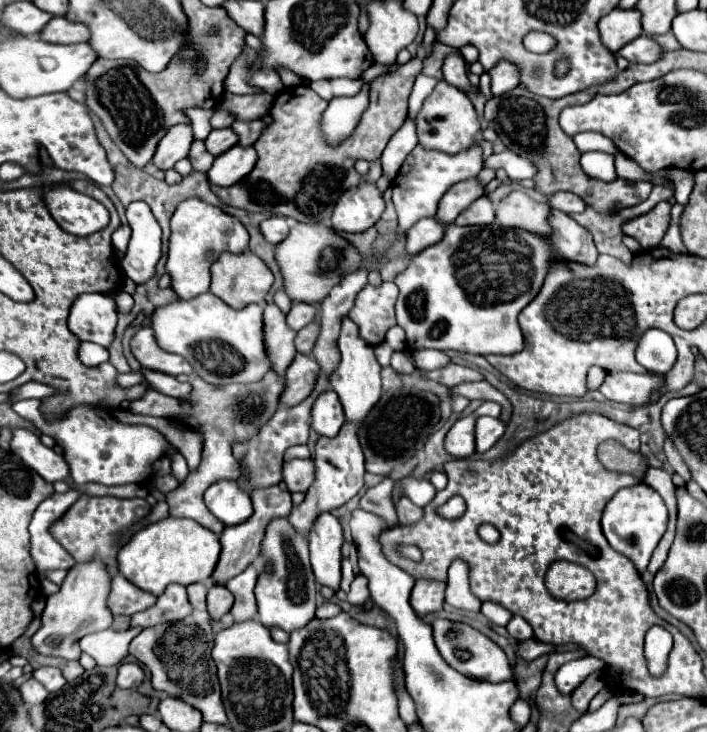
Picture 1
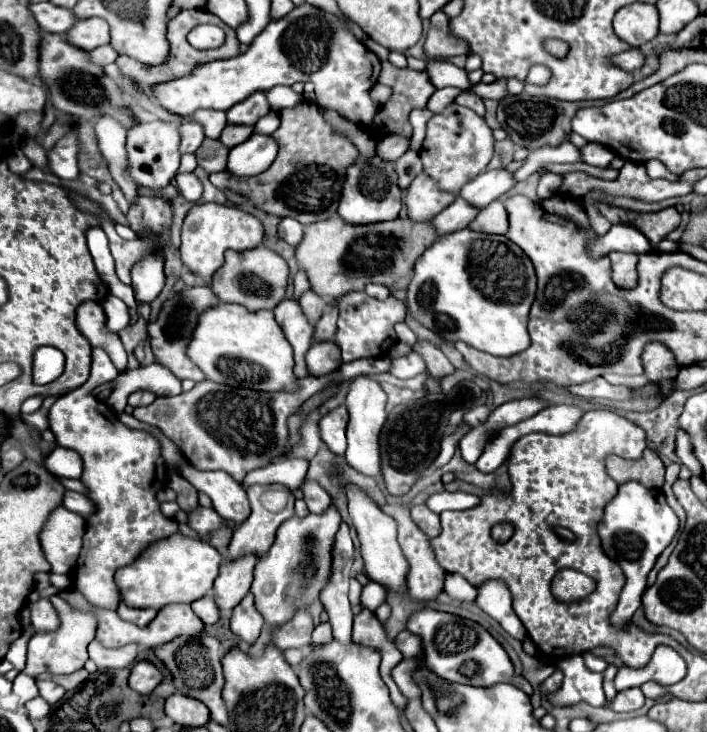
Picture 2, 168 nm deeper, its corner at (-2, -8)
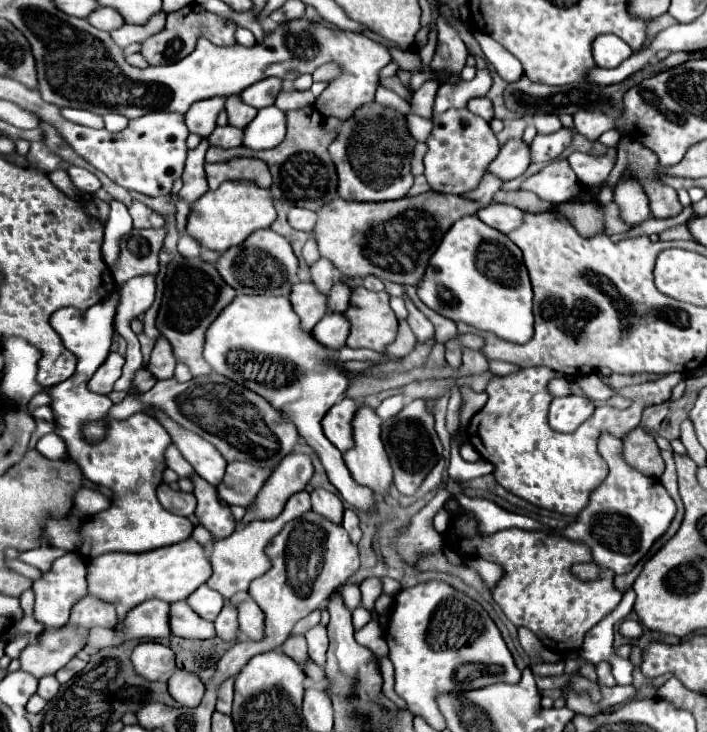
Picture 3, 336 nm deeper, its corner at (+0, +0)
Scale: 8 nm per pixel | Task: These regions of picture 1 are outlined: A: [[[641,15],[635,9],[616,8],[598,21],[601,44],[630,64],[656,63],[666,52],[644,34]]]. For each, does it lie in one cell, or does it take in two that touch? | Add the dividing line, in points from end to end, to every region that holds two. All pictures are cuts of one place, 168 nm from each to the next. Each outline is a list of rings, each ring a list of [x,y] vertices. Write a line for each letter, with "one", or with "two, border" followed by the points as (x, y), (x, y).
A: two, border (643, 34), (628, 41), (618, 53)

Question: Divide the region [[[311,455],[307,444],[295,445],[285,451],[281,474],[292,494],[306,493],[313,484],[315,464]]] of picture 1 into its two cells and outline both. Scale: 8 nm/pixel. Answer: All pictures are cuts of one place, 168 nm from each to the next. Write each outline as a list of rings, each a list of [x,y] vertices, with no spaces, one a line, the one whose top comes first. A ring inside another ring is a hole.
[[[299,444],[292,447],[289,447],[284,454],[284,460],[290,459],[303,459],[308,460],[312,459],[312,454],[309,452],[307,444]]]
[[[312,459],[284,460],[282,465],[282,480],[286,483],[288,491],[303,492],[309,490],[315,479],[315,464]]]

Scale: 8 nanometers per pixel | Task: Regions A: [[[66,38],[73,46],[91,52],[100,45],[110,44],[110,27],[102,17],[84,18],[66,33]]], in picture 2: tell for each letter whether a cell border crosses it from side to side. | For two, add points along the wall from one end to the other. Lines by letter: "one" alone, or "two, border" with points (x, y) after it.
A: one

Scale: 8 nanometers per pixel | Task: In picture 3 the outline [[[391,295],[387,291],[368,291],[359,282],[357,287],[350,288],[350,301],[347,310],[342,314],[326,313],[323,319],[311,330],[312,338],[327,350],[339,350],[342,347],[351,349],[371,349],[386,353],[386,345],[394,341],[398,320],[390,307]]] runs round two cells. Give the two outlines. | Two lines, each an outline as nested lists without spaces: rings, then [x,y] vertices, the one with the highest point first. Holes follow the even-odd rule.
[[[361,282],[357,287],[350,288],[350,301],[347,310],[342,313],[350,326],[347,347],[386,353],[386,345],[394,341],[398,330],[398,320],[391,310],[390,300],[391,295],[387,291],[368,291]]]
[[[326,313],[311,330],[312,338],[327,350],[339,350],[346,346],[350,326],[343,314]]]

